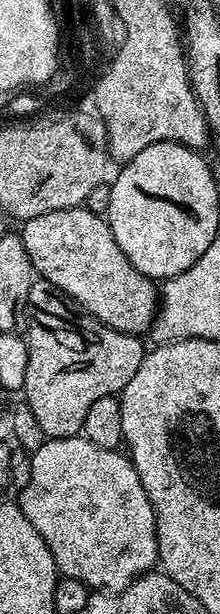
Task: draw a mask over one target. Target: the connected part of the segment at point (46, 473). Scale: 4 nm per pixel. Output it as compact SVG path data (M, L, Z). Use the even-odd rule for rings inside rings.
M73 436L48 438L31 456L30 484L18 491L18 501L22 516L46 540L46 548L50 548L57 571L63 577L82 580L88 587L104 592L119 592L157 565L156 513L127 453L98 448L88 438Z

